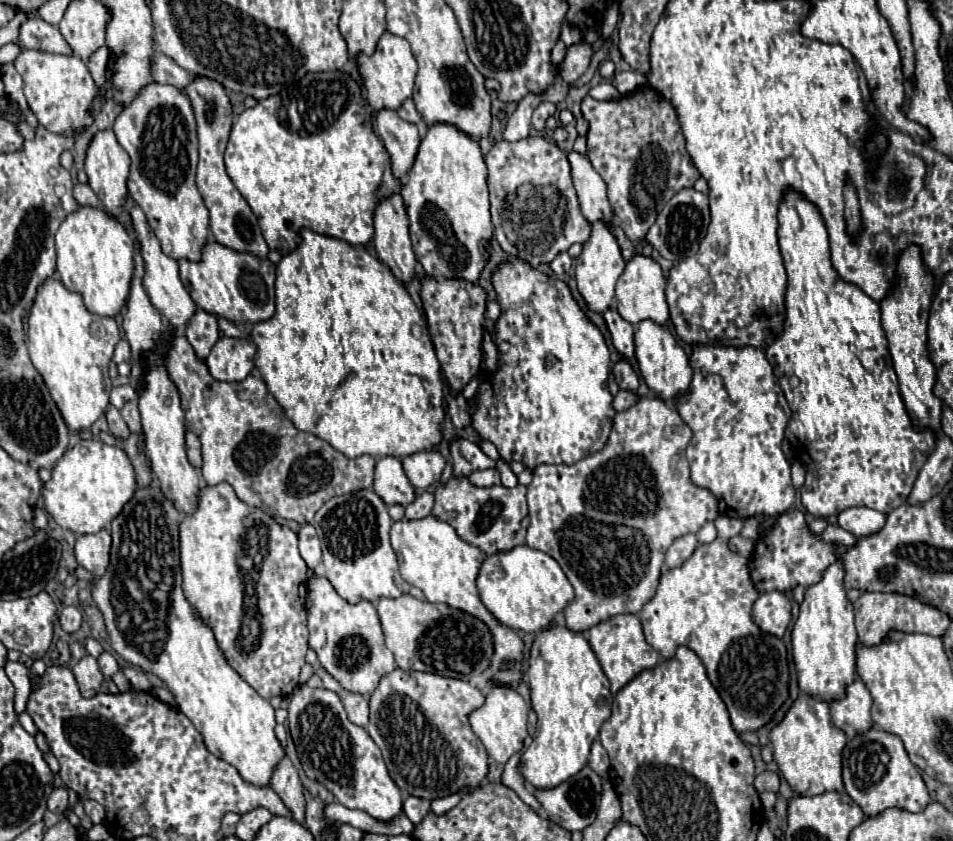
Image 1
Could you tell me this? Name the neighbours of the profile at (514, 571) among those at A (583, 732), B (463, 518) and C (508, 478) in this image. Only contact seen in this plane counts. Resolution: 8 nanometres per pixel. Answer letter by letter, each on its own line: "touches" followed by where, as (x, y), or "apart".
A: touches (544, 629)
B: touches (507, 551)
C: apart

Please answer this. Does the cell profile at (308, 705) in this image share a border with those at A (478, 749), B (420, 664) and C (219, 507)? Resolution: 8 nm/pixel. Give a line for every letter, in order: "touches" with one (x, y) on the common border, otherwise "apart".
A: touches (384, 763)
B: apart
C: touches (292, 690)

